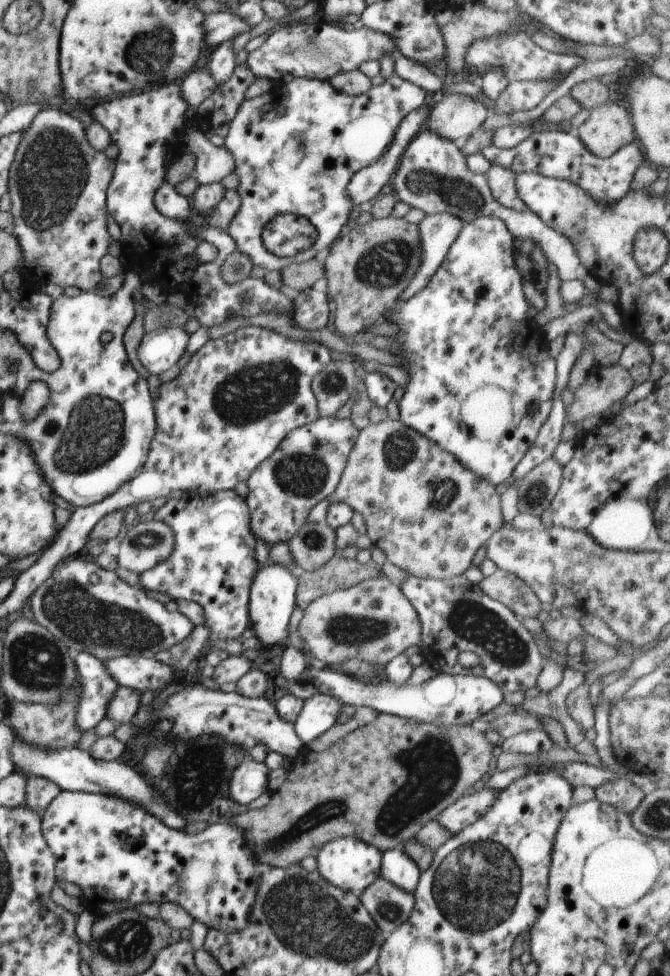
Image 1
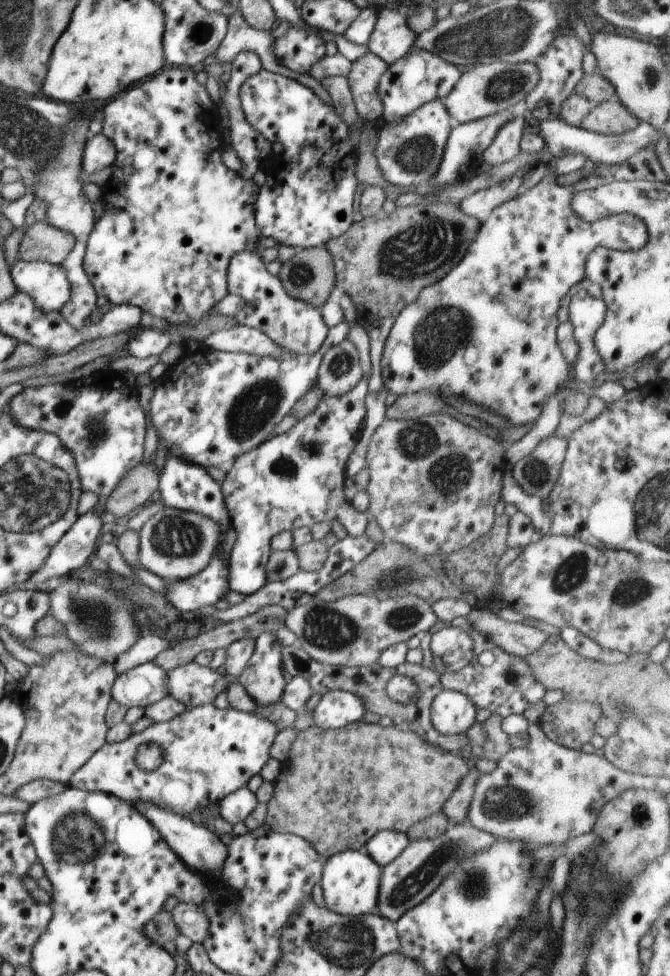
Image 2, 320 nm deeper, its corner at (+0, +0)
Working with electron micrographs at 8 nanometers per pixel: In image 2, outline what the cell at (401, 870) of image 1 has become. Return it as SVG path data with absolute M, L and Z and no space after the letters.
M385 829L369 839L363 850L384 868L406 849L409 842L406 833Z

